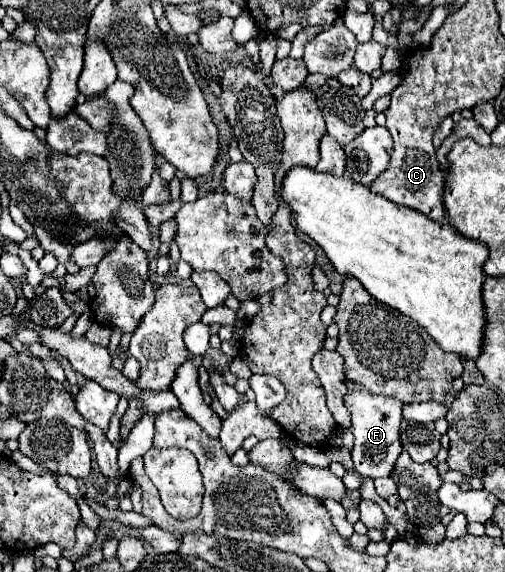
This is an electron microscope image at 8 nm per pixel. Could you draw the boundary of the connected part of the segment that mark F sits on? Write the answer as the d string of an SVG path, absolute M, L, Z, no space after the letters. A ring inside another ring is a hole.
M355 386L355 390L349 390L349 394L345 396L345 404L351 410L351 424L355 434L355 446L351 452L355 470L367 478L389 476L399 454L403 452L399 442L399 422L403 418L401 414L403 404L389 396L371 394L361 386Z

